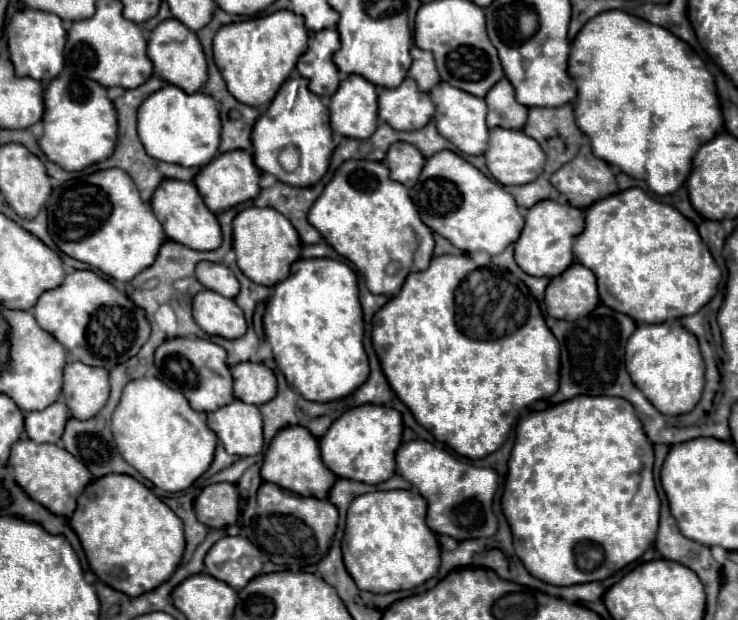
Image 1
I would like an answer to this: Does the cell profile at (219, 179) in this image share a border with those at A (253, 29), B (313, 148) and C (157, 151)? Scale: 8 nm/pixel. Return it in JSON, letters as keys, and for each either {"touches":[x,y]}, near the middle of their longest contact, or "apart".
{"A":"apart","B":{"touches":[254,162]},"C":{"touches":[209,161]}}

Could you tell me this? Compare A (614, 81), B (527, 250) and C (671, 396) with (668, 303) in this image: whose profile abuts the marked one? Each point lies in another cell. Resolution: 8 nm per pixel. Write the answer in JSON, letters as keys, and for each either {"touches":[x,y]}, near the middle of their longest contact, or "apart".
{"A":{"touches":[653,195]},"B":{"touches":[577,235]},"C":{"touches":[658,323]}}

